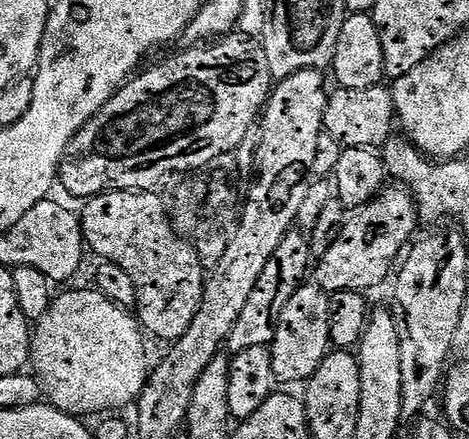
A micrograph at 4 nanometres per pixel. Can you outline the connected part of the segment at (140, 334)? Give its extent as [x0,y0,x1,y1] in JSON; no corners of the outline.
[33,291,149,417]

